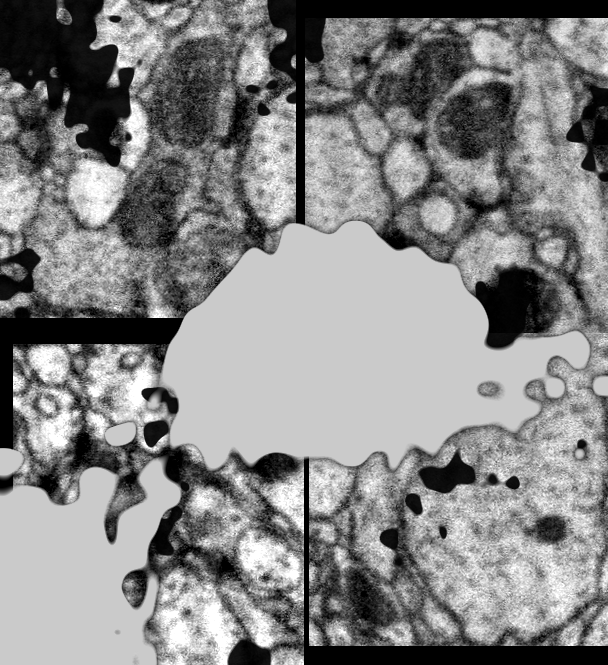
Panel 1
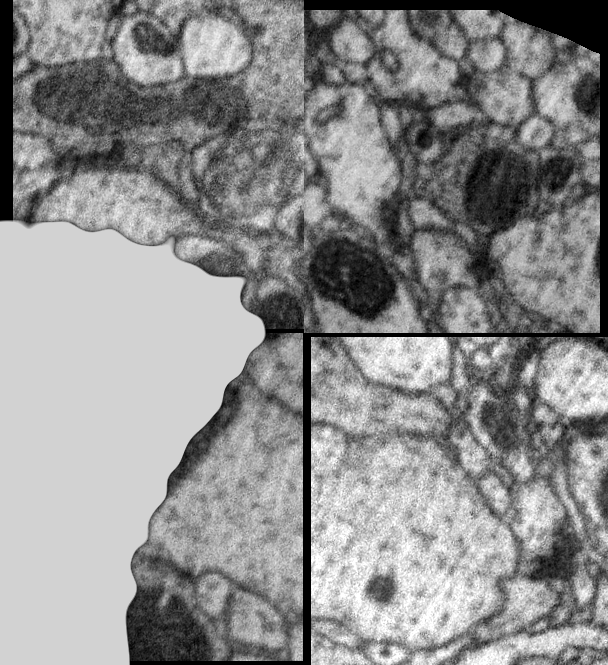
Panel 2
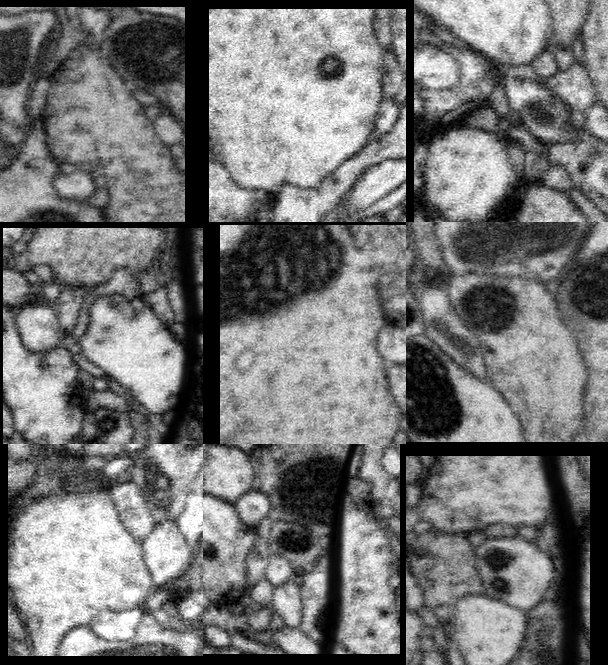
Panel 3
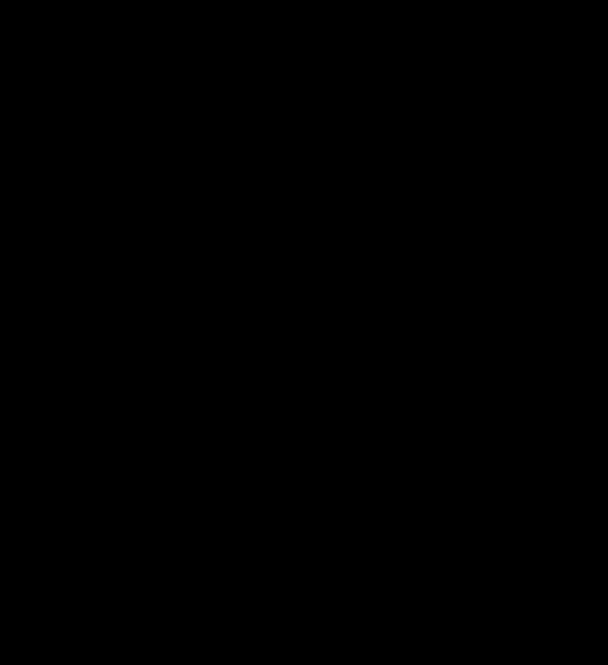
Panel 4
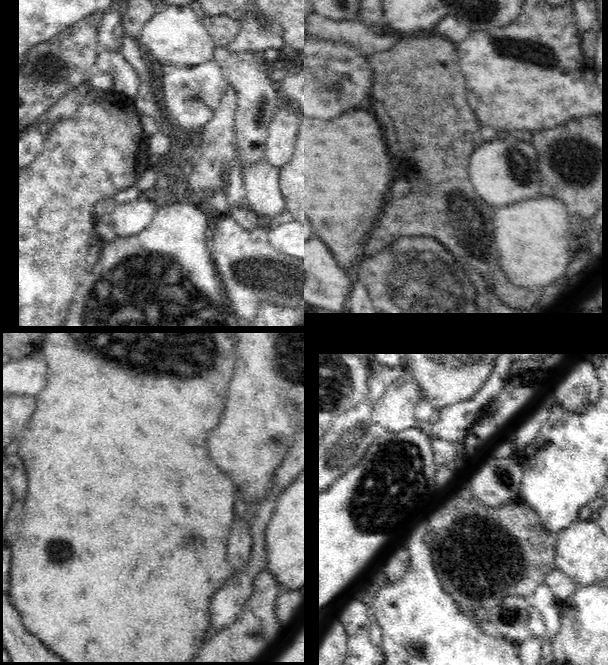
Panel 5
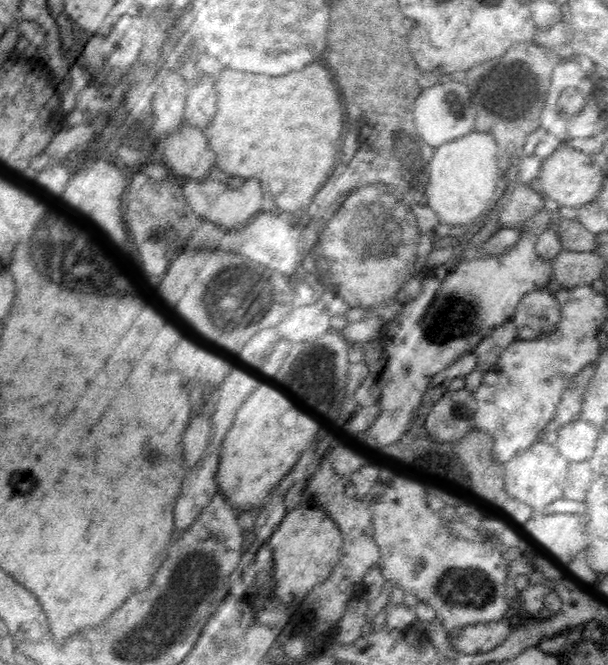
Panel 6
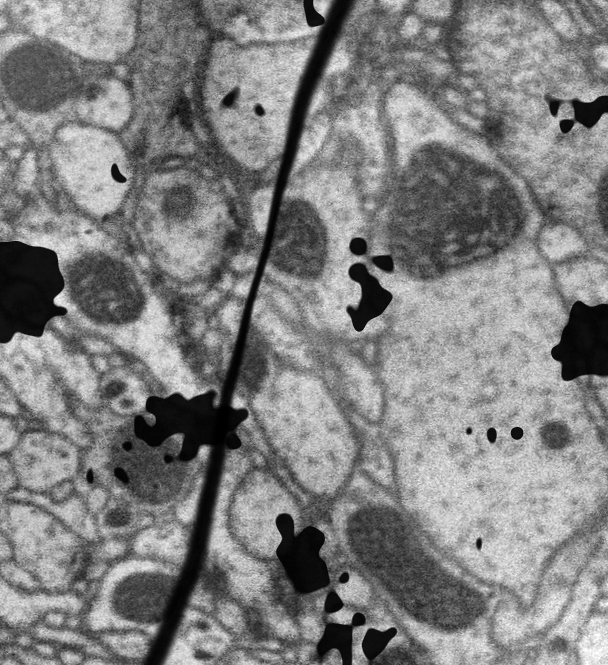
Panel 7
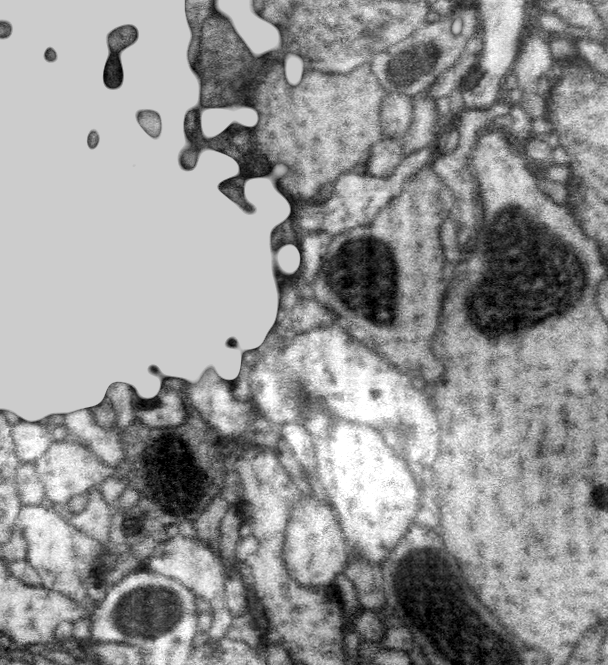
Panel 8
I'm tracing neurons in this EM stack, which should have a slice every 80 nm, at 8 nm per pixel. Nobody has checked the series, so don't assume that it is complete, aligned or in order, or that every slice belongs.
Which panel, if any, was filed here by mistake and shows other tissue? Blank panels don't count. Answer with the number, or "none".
none

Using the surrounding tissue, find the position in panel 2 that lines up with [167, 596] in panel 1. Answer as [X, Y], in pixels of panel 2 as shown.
[527, 232]

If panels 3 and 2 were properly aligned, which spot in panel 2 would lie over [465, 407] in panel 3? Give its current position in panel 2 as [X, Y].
[361, 327]

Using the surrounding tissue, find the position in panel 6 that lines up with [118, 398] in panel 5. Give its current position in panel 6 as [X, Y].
[82, 316]

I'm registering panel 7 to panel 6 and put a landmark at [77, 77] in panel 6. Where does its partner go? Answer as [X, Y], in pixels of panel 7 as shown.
[422, 4]

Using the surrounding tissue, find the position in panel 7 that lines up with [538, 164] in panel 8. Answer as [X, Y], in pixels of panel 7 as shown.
[453, 109]

